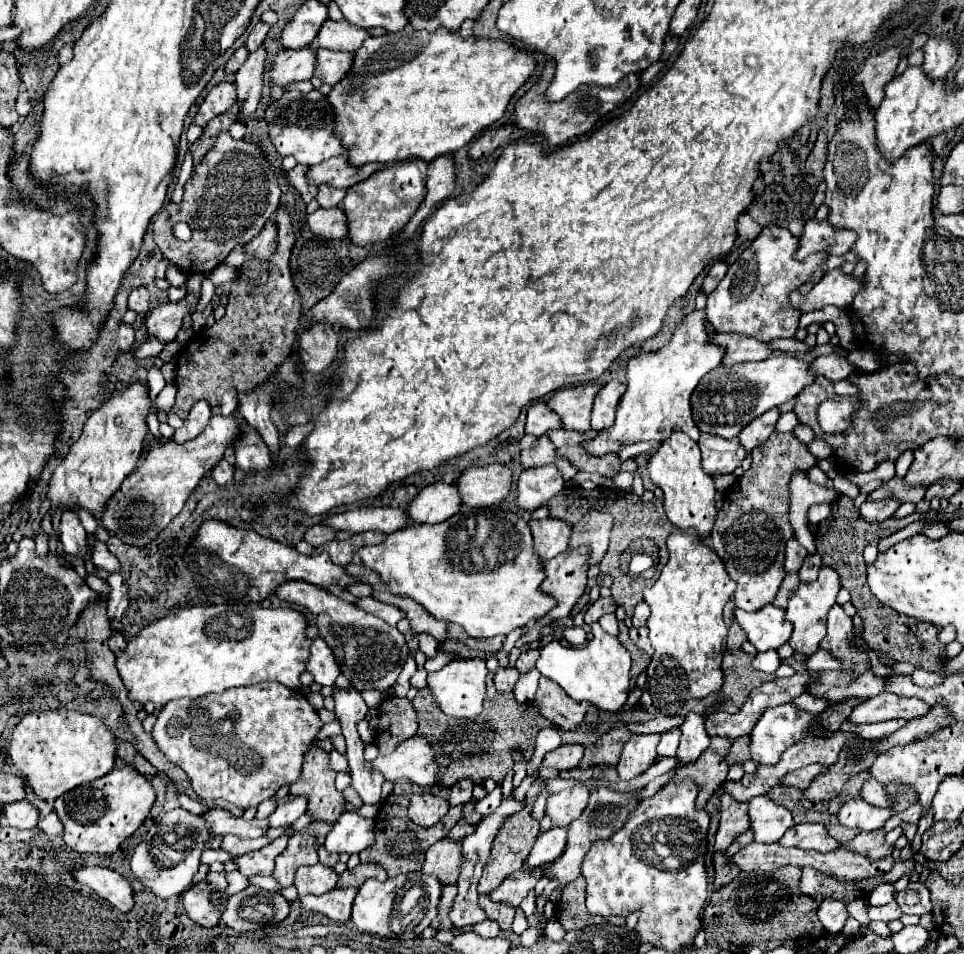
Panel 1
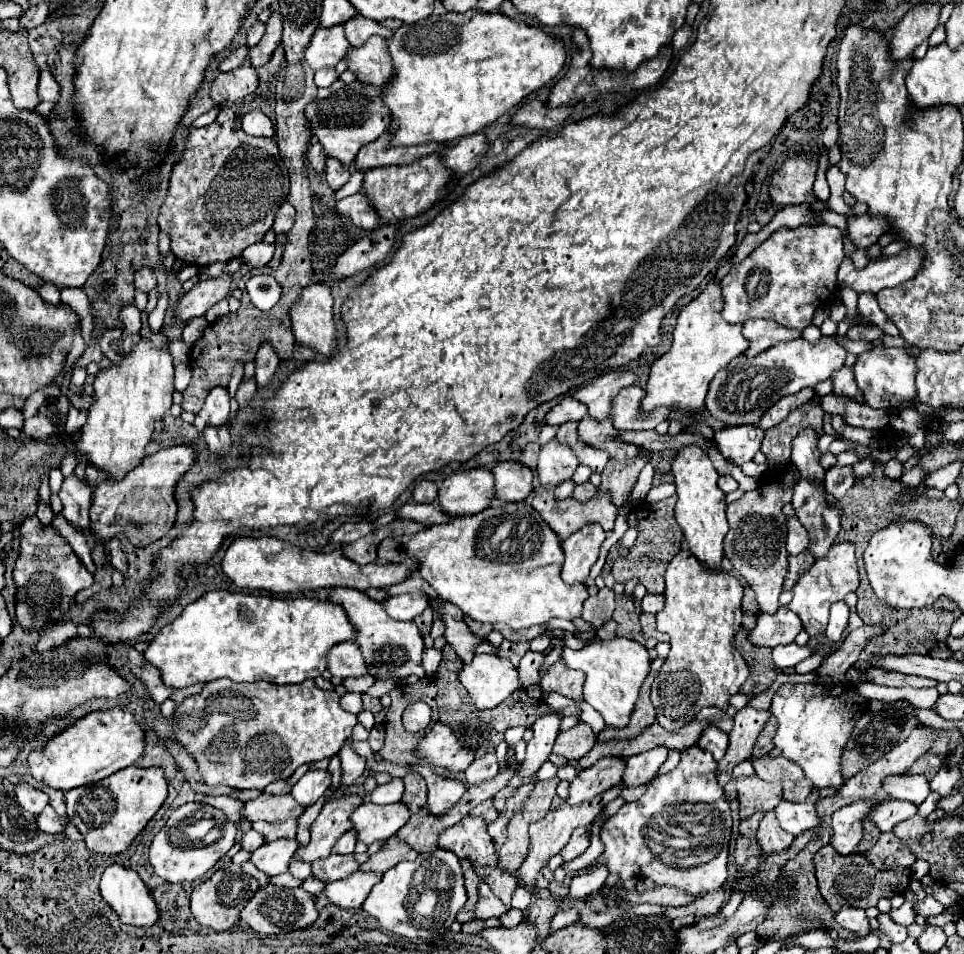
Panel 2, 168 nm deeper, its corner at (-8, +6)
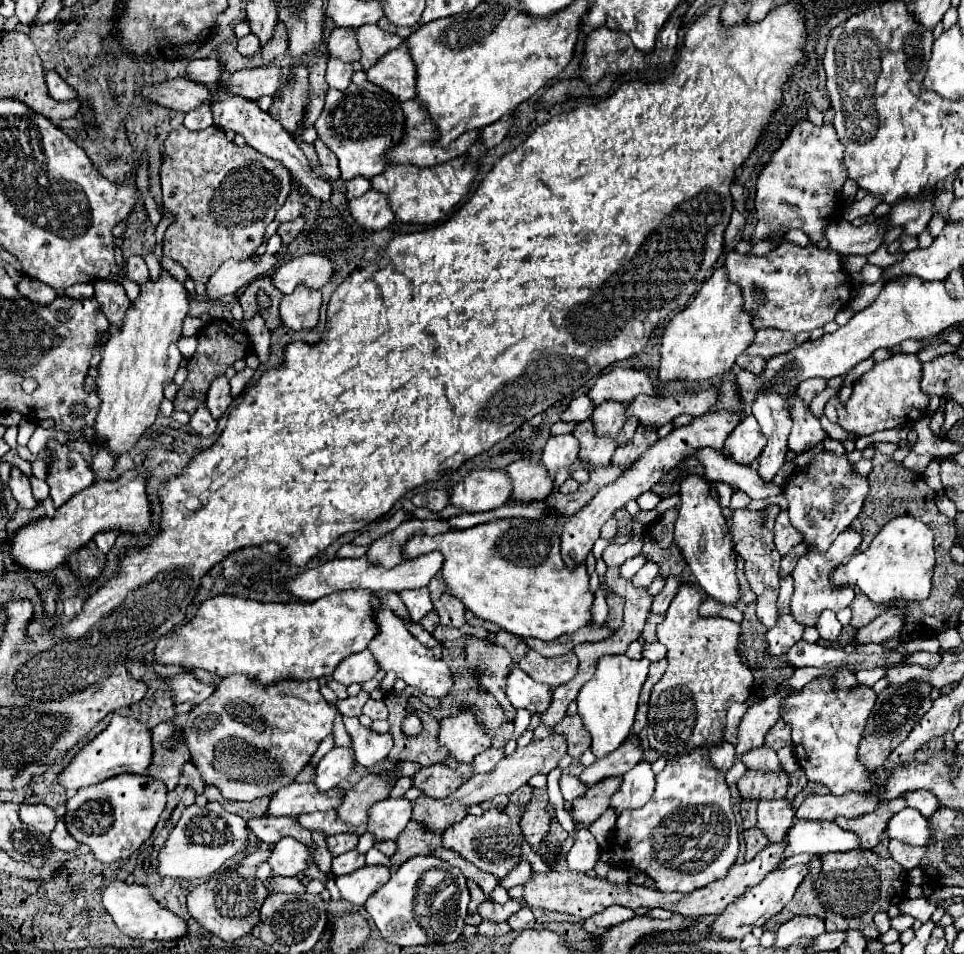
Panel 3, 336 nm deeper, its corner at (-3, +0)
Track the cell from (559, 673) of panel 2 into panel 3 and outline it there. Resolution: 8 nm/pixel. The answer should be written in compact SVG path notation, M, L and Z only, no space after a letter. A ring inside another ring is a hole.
M530 651L526 657L522 657L522 661L518 661L518 667L524 669L534 681L546 681L552 689L556 689L576 675L578 659L574 653L566 653L560 657L542 657L536 651Z

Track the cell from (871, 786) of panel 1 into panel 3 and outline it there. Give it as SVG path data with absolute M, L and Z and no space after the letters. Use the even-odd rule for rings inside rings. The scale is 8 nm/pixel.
M912 791L912 793L904 795L904 799L908 801L908 807L918 809L924 817L930 817L934 813L934 809L938 809L938 799L930 791Z

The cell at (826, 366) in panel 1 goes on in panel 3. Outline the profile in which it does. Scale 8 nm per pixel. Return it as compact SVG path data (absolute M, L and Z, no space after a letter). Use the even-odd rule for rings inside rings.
M896 353L890 359L876 363L854 383L852 397L846 401L846 405L838 405L838 425L858 435L870 435L918 421L928 405L928 397L920 391L920 369L922 363L916 359L916 355L906 353Z

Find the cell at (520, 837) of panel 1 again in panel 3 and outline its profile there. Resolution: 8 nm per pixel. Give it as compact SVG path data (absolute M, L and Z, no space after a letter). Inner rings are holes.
M534 789L532 799L524 805L524 813L520 817L520 827L522 827L524 839L528 839L530 847L544 841L544 837L550 829L550 819L546 815L546 803L548 803L548 791Z

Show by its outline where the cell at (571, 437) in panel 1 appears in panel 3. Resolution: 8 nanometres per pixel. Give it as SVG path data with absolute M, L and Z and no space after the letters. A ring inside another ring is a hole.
M696 449L694 457L704 465L704 475L708 481L722 481L738 487L748 493L752 499L766 499L780 495L780 487L774 483L766 483L758 471L748 465L736 463L732 457L724 457L716 449Z

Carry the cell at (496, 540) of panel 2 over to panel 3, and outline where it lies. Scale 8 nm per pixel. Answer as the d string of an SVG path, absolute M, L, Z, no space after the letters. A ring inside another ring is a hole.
M500 519L434 537L416 535L402 545L404 559L412 559L430 551L440 551L444 557L440 575L448 587L448 593L460 599L476 617L492 621L512 635L552 641L564 633L574 633L590 621L590 605L594 595L588 589L586 565L578 565L578 569L568 569L564 565L560 557L560 537L544 519Z

